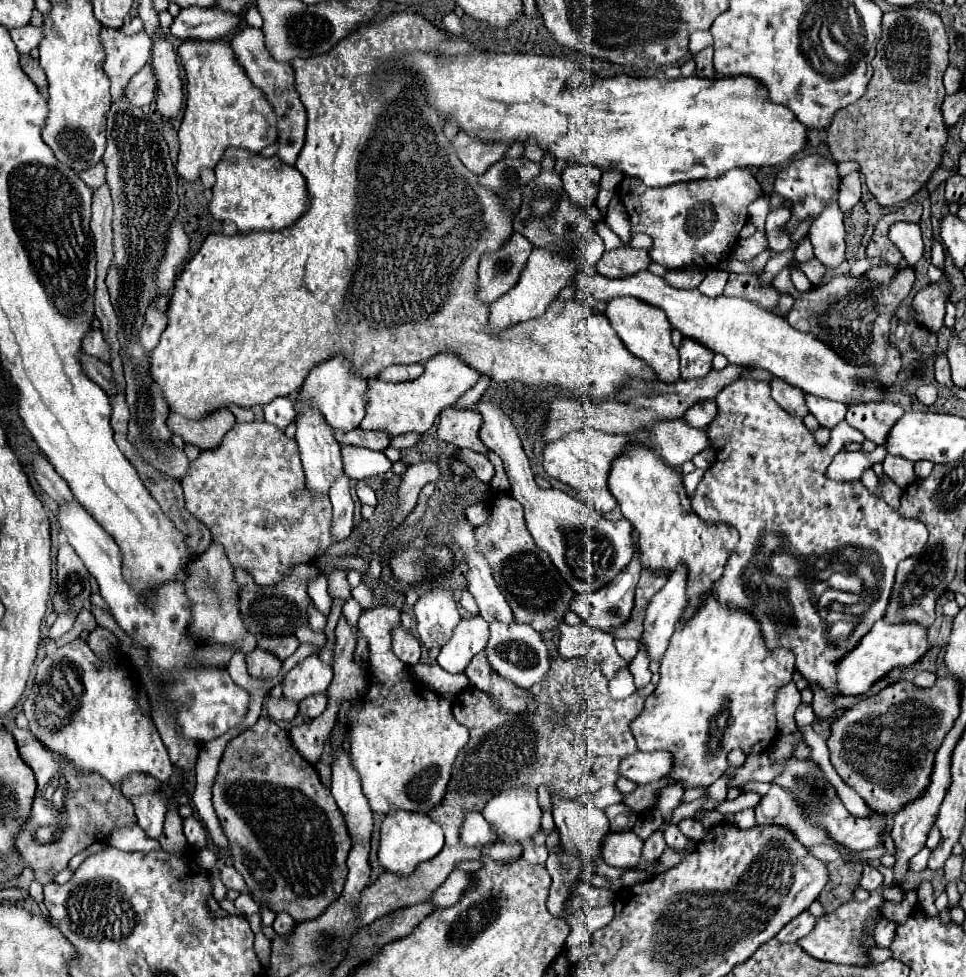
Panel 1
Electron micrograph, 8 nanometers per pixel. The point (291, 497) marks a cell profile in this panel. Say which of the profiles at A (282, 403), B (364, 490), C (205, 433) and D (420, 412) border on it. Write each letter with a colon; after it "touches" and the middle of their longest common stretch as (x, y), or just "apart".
A: touches (273, 424)
B: apart
C: touches (222, 439)
D: apart

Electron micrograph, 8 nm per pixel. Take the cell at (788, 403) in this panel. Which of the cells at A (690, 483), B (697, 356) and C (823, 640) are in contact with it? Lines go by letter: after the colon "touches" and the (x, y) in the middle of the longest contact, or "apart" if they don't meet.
A: apart
B: apart
C: touches (780, 405)

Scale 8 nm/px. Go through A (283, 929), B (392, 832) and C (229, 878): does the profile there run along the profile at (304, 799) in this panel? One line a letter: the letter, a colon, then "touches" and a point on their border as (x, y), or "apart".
A: touches (288, 914)
B: apart
C: touches (242, 878)

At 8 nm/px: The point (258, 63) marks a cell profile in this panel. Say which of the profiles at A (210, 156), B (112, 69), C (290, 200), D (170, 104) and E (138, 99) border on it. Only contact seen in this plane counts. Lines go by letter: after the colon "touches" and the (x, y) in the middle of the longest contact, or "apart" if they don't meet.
A: touches (258, 88)
B: apart
C: touches (284, 161)
D: apart
E: apart

